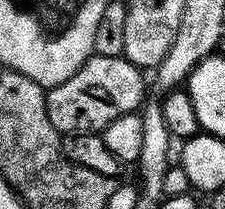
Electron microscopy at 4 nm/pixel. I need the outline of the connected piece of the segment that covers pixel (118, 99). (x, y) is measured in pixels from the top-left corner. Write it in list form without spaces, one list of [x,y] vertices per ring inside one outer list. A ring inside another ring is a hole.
[[[95,54],[65,84],[57,84],[46,91],[49,124],[59,135],[102,134],[103,129],[117,116],[134,114],[144,105],[143,78],[139,67],[126,58],[110,58]]]

